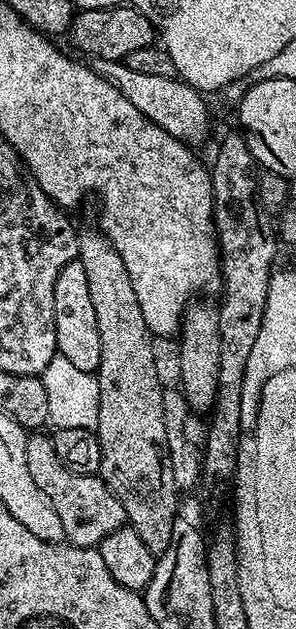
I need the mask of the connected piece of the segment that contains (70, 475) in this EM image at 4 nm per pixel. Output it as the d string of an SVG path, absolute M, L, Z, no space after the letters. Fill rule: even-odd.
M33 432L24 445L24 454L30 479L34 479L38 491L42 491L46 499L50 499L50 507L54 507L54 511L58 511L58 519L62 519L62 531L67 544L91 549L99 546L106 535L125 526L124 508L122 503L118 503L110 487L106 487L106 483L98 475L78 475L67 469L62 459L54 455L54 443L47 432Z

